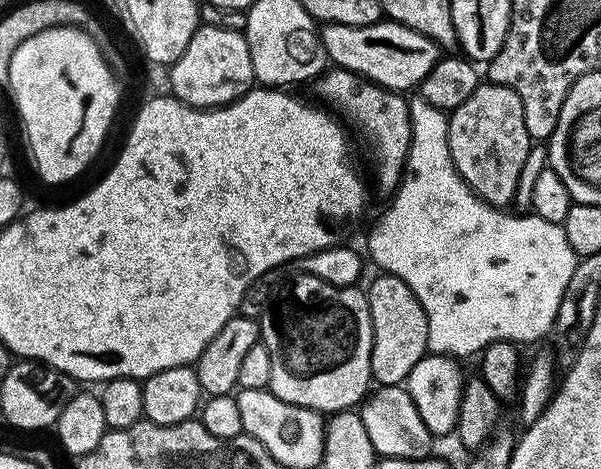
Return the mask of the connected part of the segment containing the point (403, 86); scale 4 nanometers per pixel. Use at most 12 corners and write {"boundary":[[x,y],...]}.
{"boundary":[[394,22],[323,24],[334,67],[400,94],[441,58],[429,37]]}

